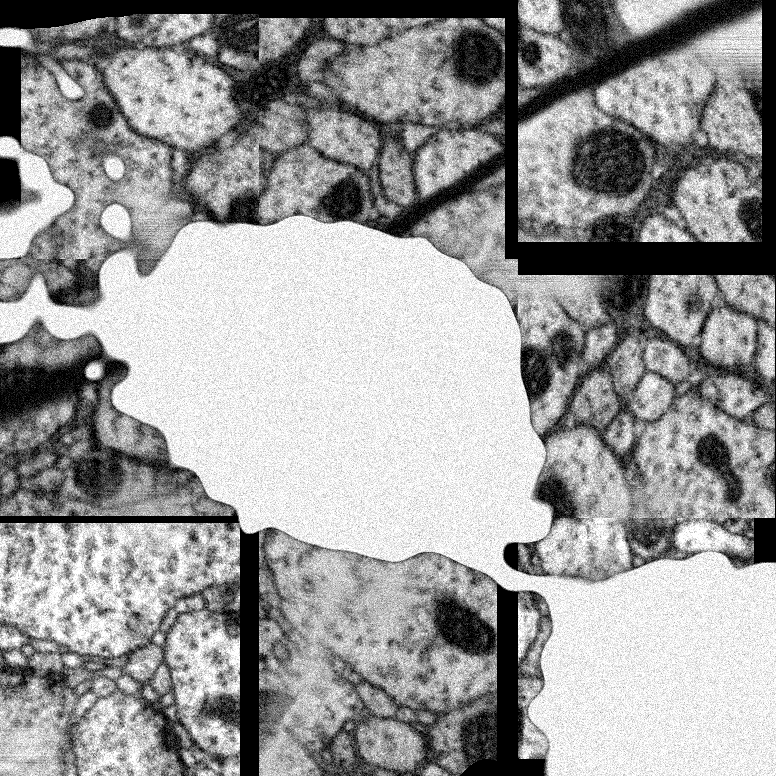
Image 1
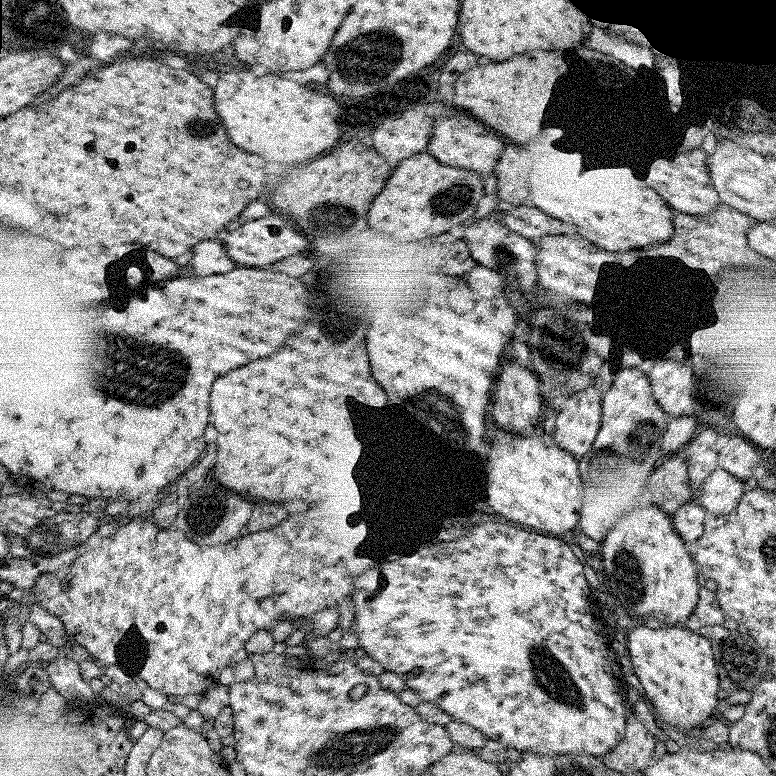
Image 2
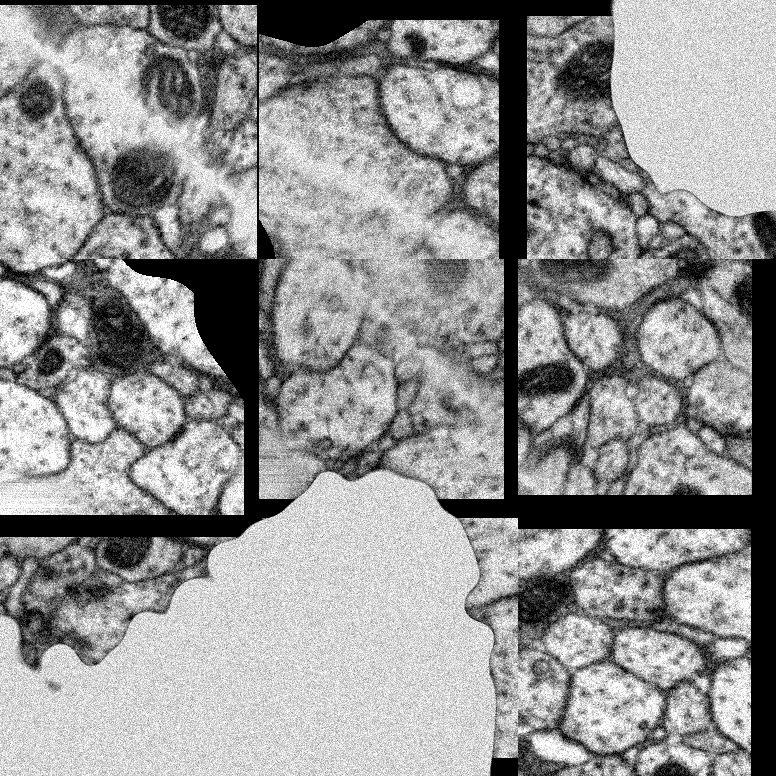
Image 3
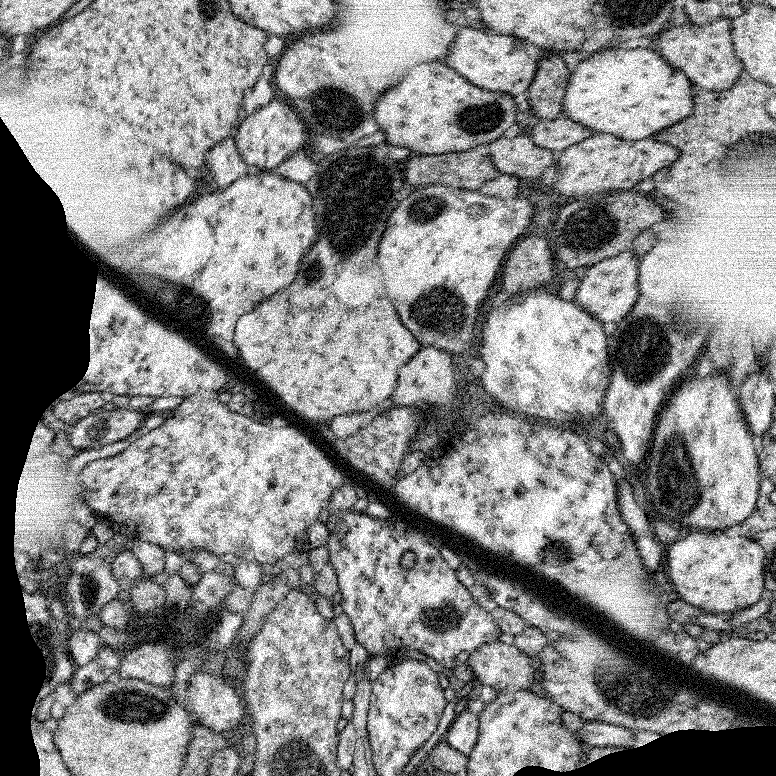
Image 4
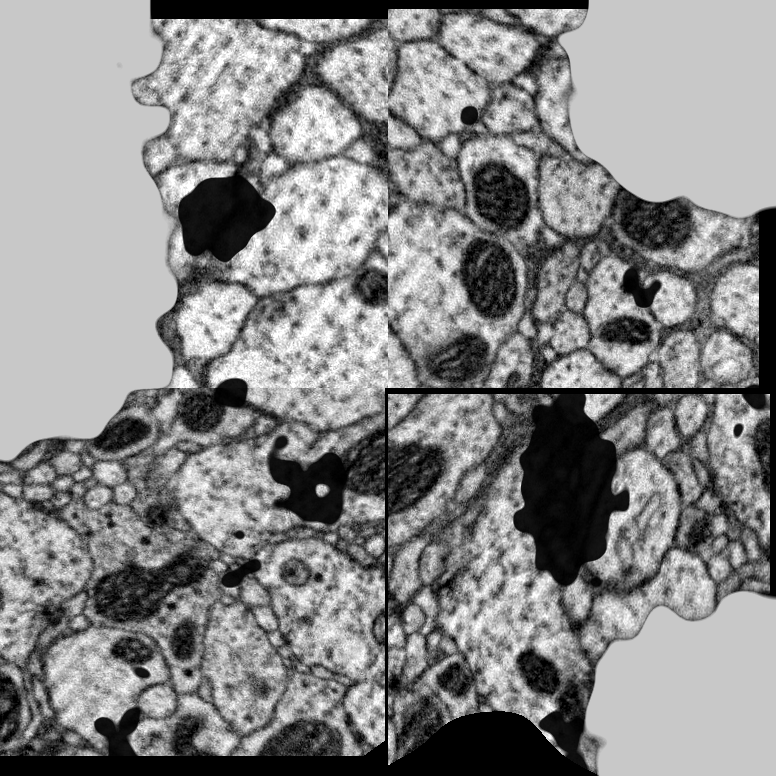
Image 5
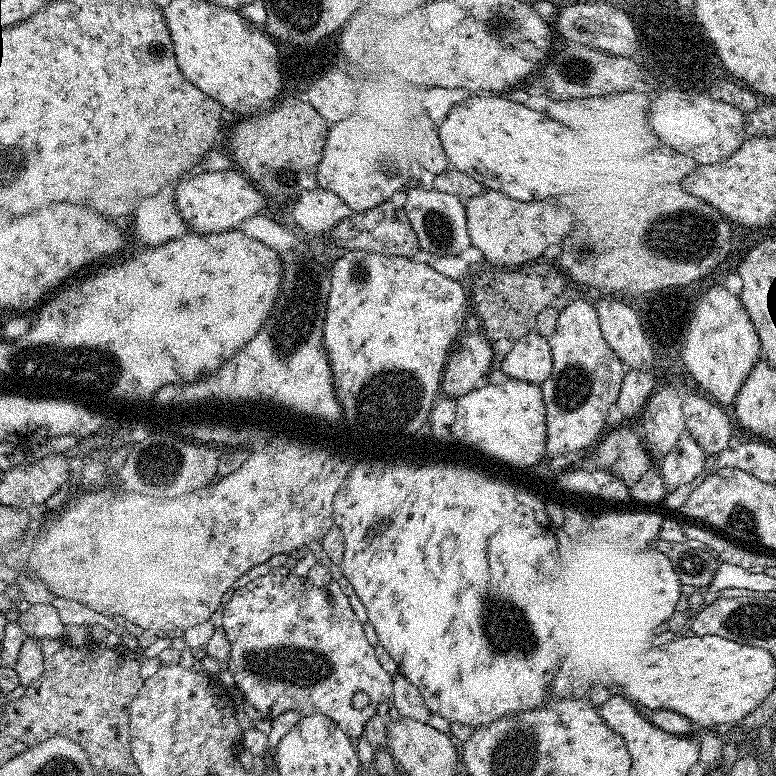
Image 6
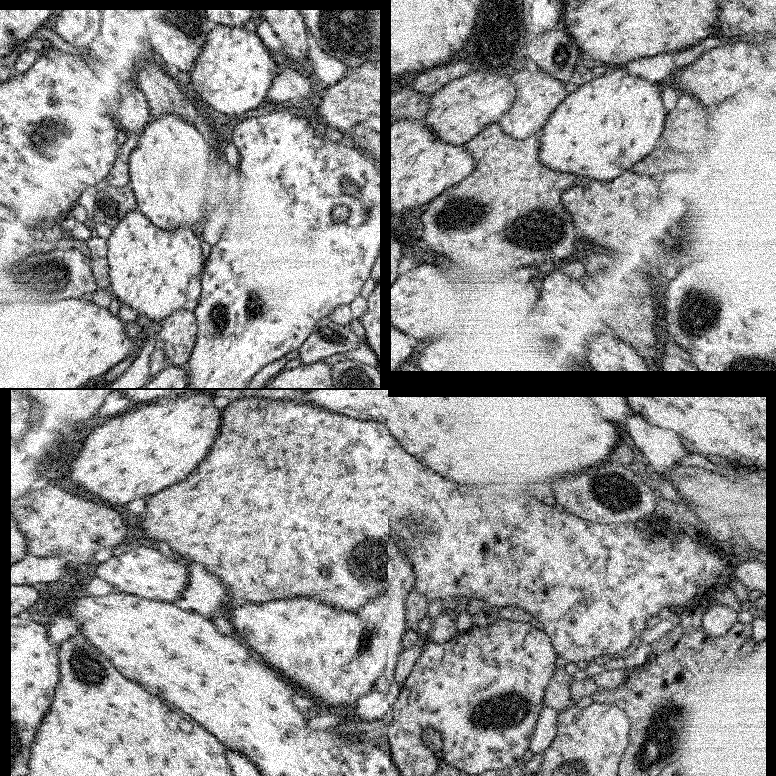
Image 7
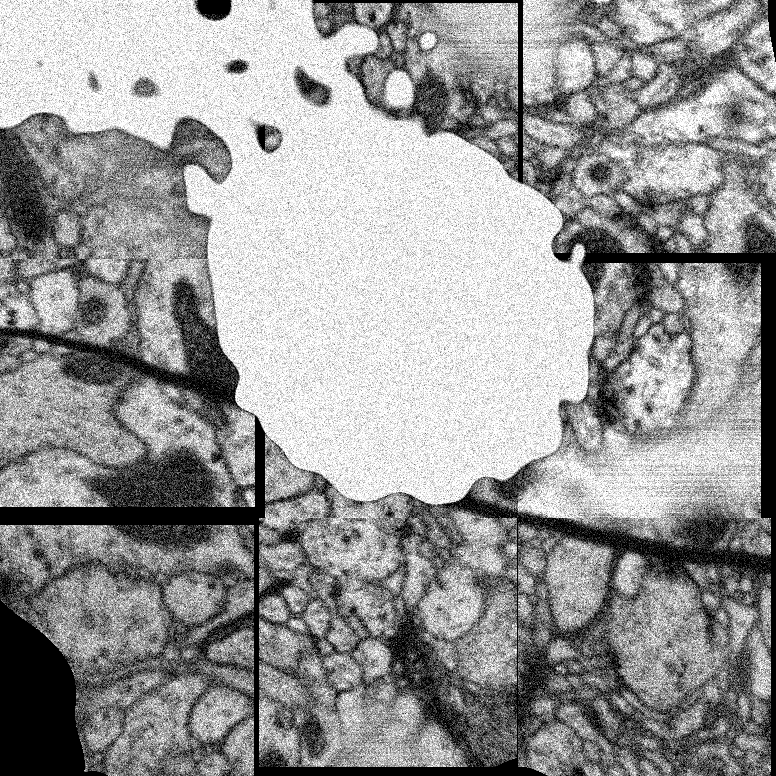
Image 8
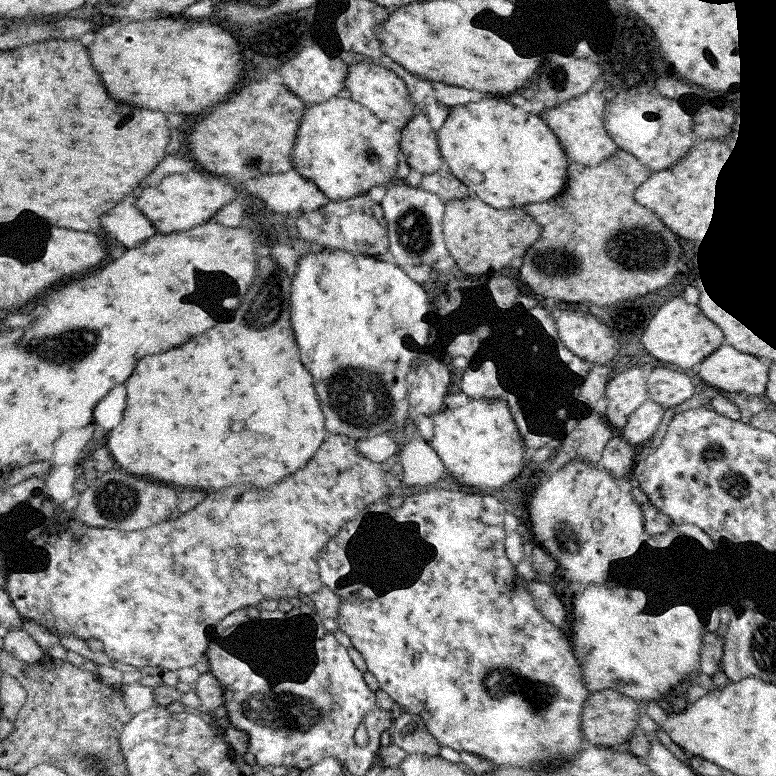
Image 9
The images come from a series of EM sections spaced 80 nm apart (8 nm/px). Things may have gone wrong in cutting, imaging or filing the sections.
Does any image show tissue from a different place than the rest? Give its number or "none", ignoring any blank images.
8

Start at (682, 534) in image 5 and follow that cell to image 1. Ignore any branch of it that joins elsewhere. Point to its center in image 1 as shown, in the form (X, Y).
(648, 526)

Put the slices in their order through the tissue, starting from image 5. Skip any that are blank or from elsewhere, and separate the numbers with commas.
5, 3, 7, 9, 6, 1, 2, 4

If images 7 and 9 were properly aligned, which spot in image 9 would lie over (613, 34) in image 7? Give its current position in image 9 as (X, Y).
(503, 65)

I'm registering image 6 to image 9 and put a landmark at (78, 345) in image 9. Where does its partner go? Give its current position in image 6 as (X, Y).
(96, 371)

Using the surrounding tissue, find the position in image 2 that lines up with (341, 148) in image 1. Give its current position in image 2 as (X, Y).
(467, 155)

